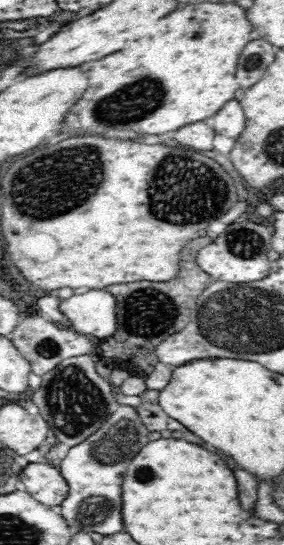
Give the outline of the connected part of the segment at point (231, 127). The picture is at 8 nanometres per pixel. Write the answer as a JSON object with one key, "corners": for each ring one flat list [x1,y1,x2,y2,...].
{"corners":[[235,97,227,100,216,114,205,119,217,134,225,134,236,140,244,128,244,107]]}

